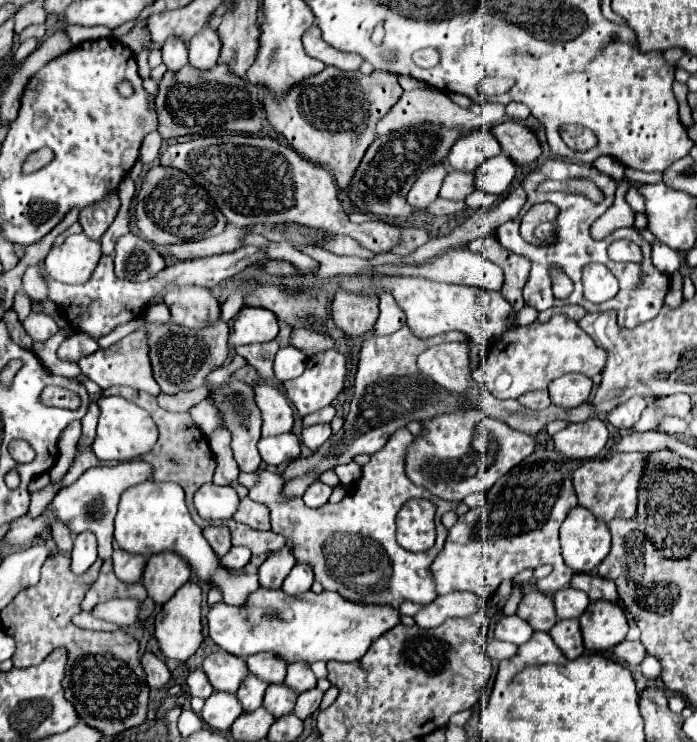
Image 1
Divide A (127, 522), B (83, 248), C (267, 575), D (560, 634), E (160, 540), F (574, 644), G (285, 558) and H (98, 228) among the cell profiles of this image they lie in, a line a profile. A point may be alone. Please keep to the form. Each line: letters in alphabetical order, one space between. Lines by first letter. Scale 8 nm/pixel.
A E
B
C G
D F
H

